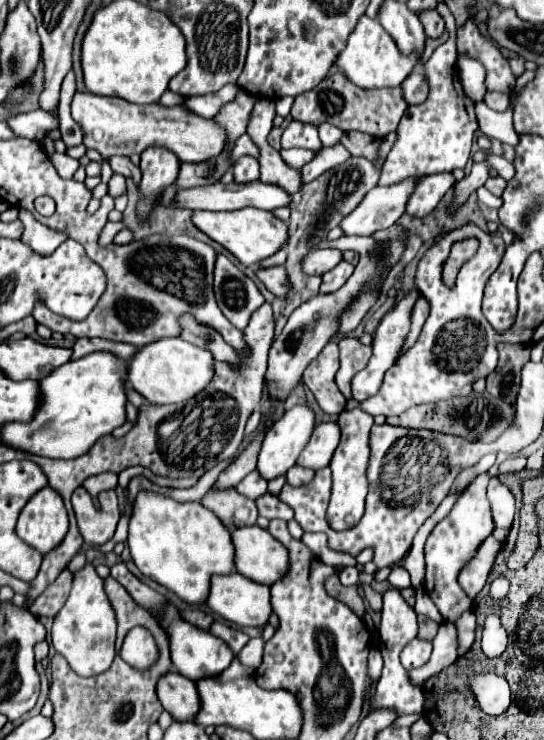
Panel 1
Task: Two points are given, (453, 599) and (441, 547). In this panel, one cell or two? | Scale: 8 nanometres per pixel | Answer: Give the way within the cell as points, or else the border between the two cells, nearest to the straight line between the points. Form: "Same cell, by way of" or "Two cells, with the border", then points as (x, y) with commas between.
Same cell, by way of (438, 574)

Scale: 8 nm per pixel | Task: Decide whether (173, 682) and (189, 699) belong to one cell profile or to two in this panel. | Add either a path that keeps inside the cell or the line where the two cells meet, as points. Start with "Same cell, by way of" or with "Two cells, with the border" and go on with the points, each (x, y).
Same cell, by way of (189, 698)

